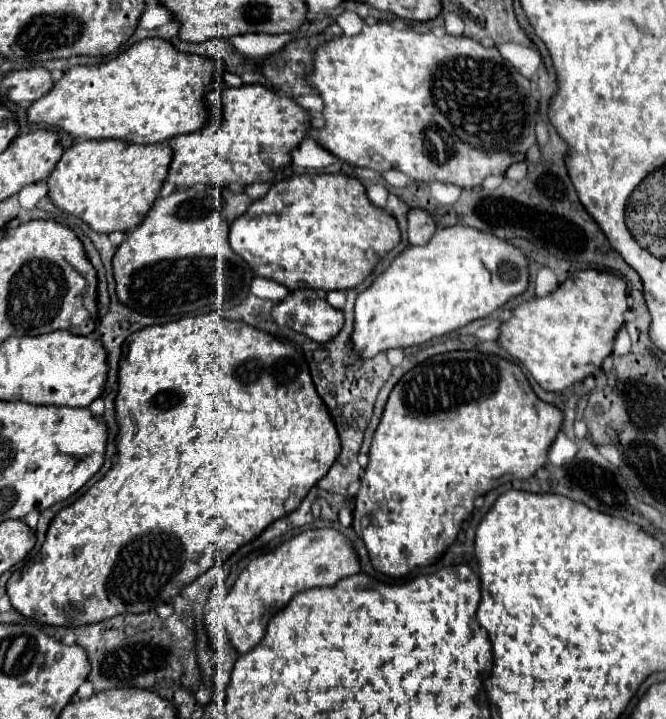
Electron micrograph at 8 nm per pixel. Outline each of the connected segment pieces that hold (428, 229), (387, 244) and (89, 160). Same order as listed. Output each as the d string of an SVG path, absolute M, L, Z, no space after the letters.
M410 209L408 213L408 243L426 245L434 235L434 221L424 209Z
M300 173L272 183L270 191L262 199L256 199L248 211L230 225L232 251L240 255L258 277L274 279L290 291L306 287L322 291L352 289L364 281L378 257L394 249L398 241L400 231L394 217L368 201L366 187L356 177L342 173Z
M118 139L82 141L64 151L46 179L48 199L64 213L82 217L96 233L132 231L152 207L166 179L172 149L160 143L134 145Z

